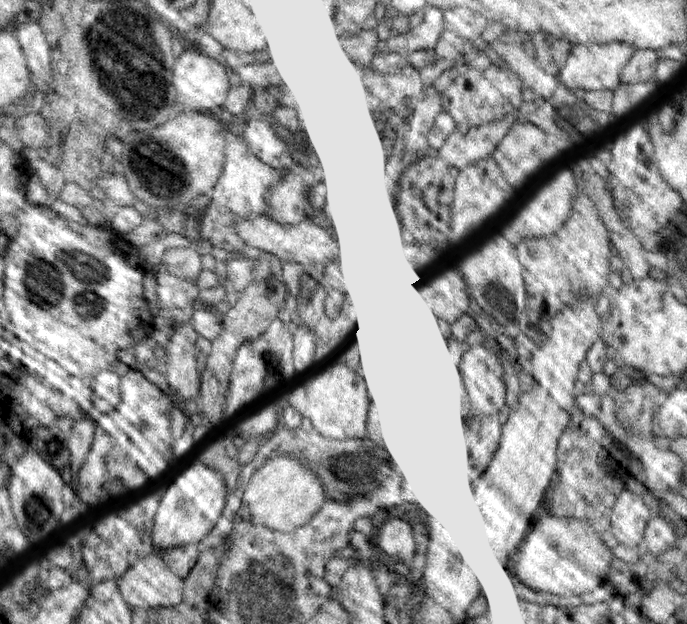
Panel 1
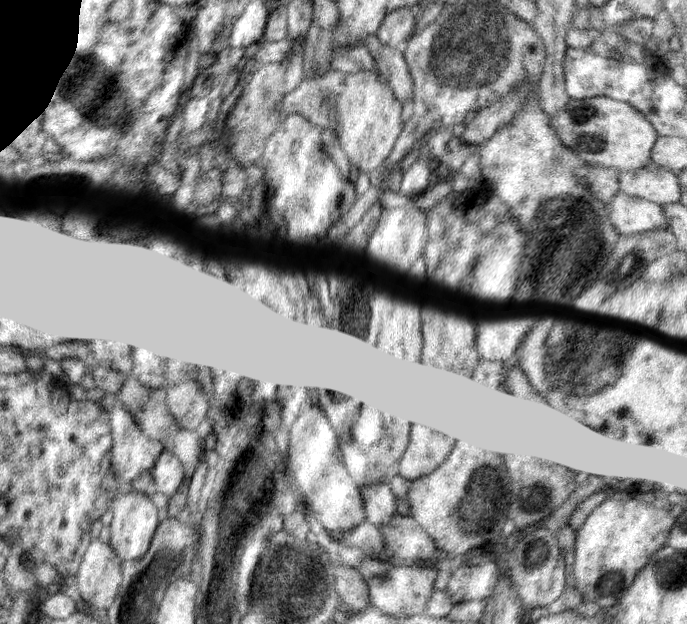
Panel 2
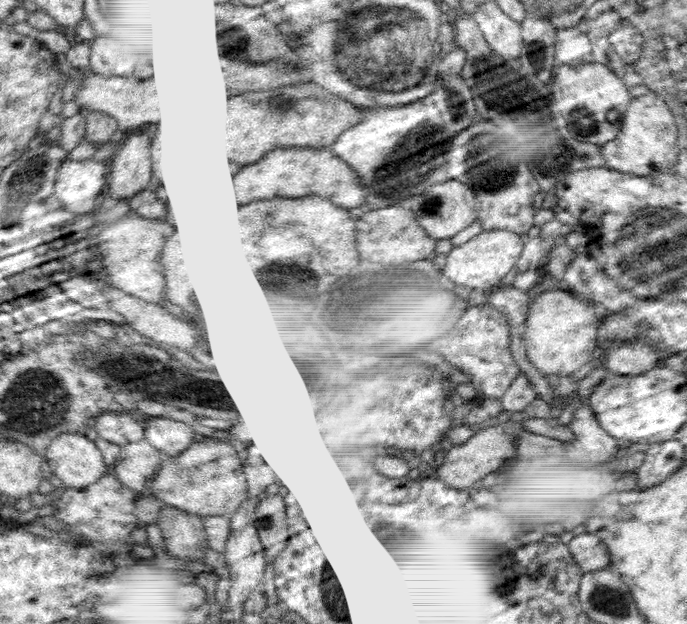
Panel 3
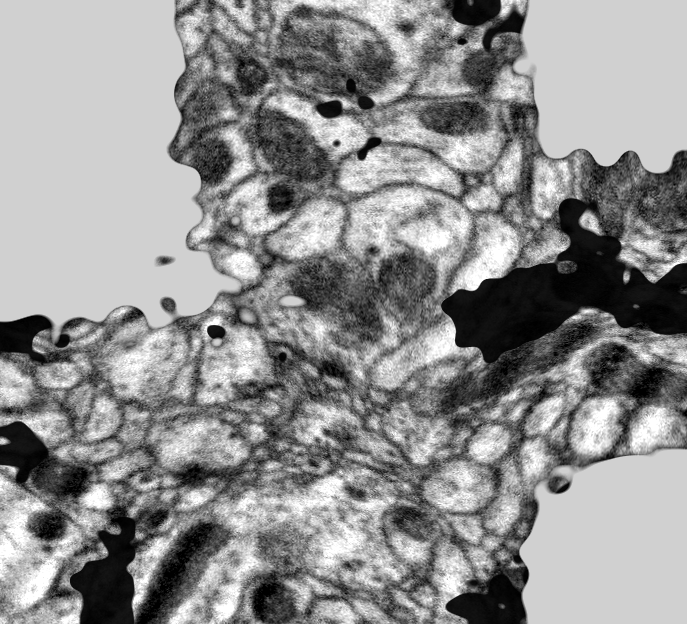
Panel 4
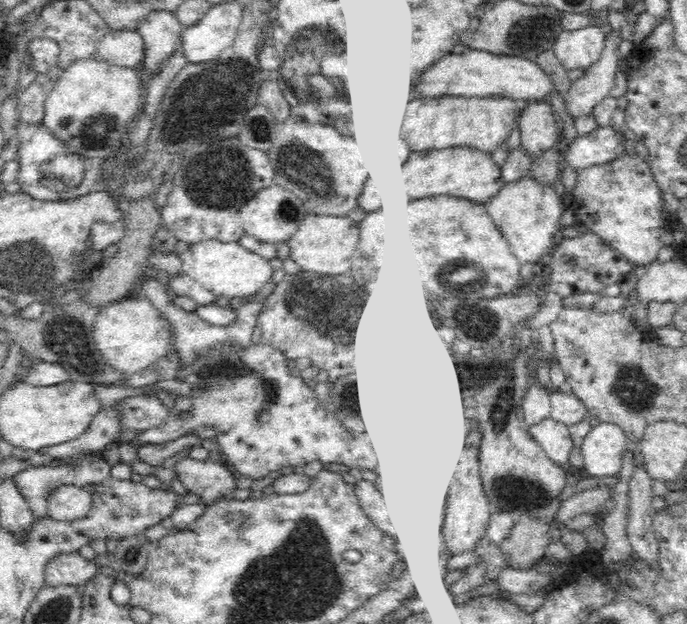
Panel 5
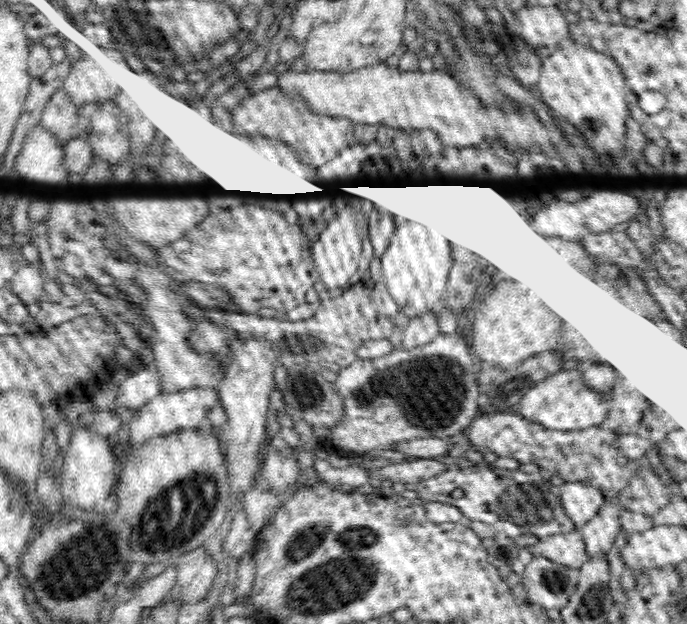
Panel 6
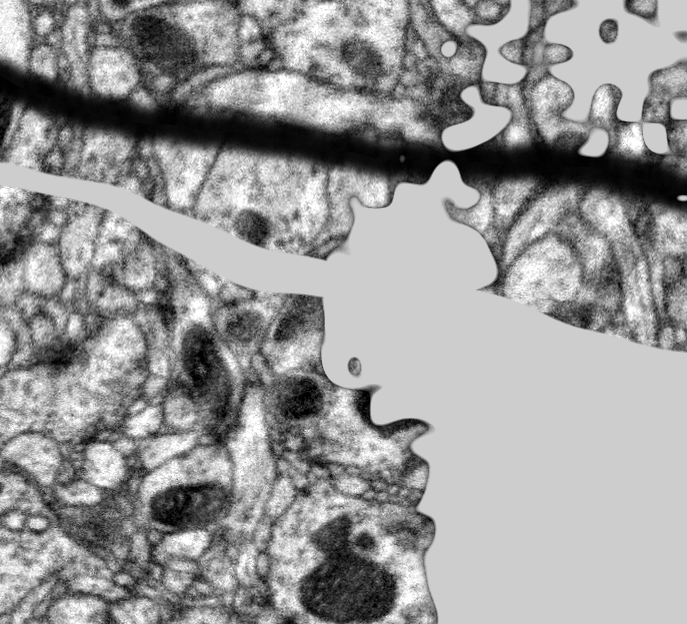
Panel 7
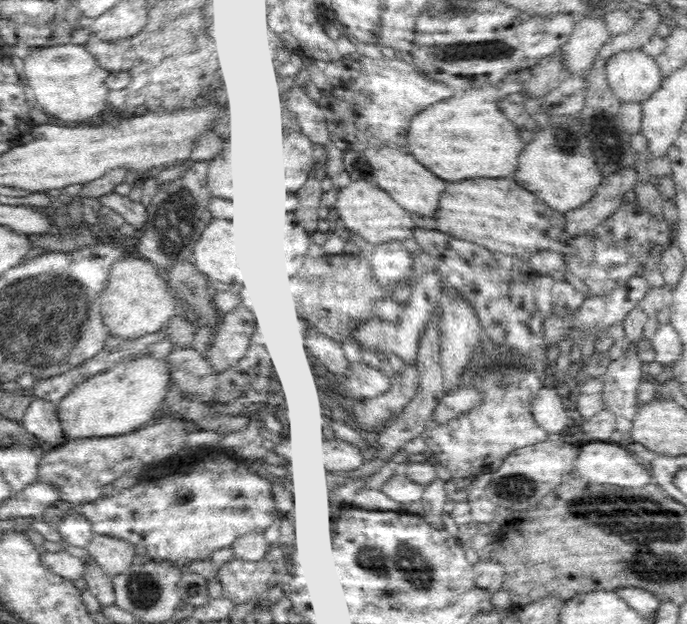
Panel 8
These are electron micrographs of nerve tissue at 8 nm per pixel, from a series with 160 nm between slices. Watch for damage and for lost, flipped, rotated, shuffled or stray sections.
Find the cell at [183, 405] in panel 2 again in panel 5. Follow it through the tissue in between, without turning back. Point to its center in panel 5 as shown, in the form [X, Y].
[537, 403]

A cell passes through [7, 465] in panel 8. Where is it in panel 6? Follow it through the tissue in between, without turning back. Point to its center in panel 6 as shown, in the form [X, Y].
[628, 398]

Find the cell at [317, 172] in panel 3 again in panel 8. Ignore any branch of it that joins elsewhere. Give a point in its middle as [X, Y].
[460, 139]

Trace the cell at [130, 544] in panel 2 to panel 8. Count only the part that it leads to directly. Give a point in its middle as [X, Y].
[605, 462]

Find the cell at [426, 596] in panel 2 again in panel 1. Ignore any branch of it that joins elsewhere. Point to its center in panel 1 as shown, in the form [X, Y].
[589, 65]

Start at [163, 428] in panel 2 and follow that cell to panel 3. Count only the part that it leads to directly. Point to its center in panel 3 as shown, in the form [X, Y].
[183, 531]

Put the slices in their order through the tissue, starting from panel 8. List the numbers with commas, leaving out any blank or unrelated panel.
8, 1, 6, 7, 5, 3, 4, 2

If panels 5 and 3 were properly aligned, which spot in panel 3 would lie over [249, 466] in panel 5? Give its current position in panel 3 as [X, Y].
[423, 449]

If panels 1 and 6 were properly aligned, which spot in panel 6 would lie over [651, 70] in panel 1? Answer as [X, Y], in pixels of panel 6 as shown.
[44, 84]

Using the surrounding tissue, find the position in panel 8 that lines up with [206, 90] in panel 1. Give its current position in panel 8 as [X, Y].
[594, 456]

